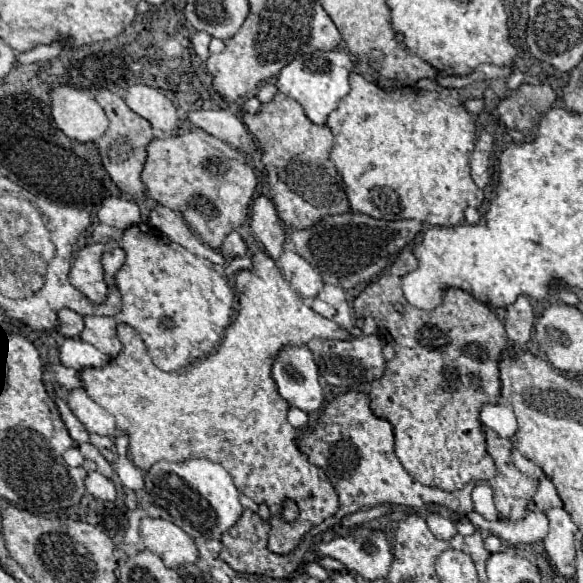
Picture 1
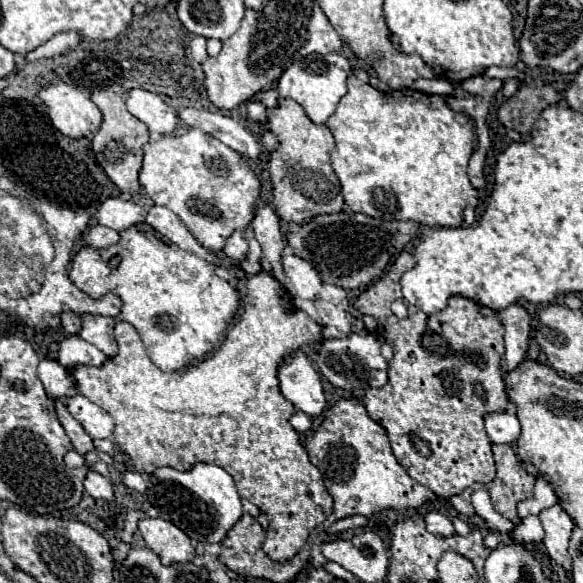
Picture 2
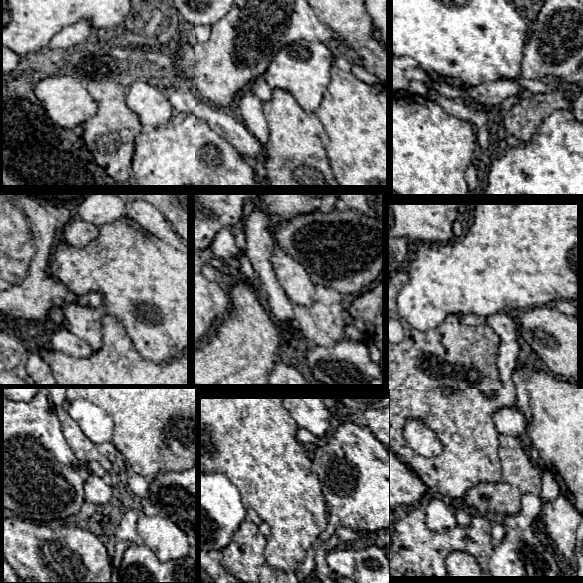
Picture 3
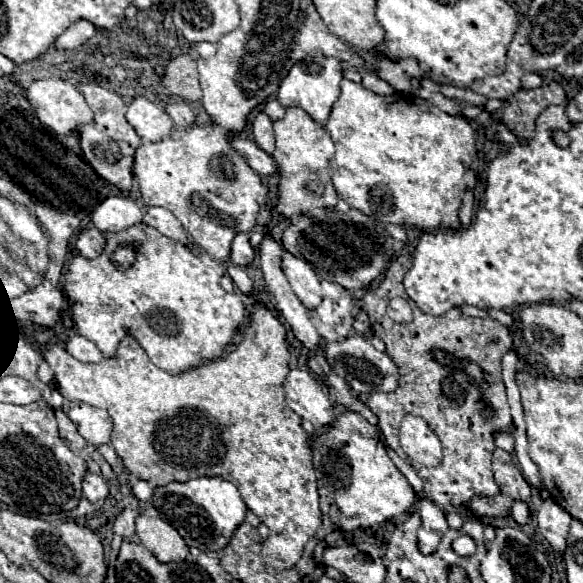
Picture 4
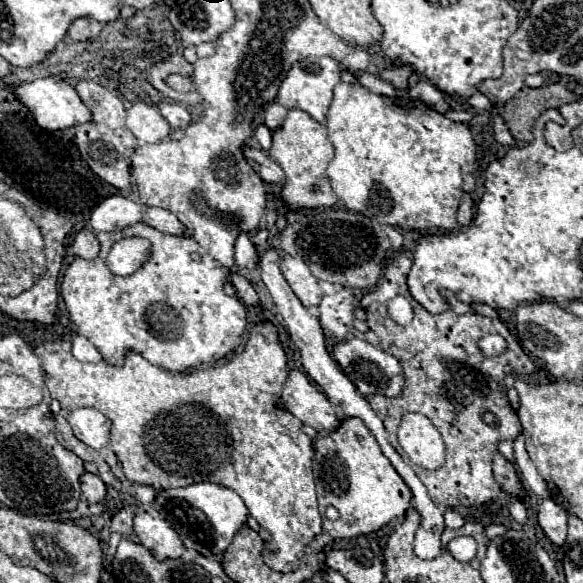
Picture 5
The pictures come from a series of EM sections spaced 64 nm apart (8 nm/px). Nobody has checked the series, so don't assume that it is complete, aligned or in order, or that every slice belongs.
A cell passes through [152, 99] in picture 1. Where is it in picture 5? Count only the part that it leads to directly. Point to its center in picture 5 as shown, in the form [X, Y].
[143, 120]

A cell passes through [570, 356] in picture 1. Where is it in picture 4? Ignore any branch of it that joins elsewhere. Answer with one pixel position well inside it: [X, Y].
[567, 344]

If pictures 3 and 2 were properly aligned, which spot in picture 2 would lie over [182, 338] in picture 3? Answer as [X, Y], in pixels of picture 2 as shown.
[198, 347]

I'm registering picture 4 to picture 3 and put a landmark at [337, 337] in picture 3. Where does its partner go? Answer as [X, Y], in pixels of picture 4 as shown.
[347, 331]

